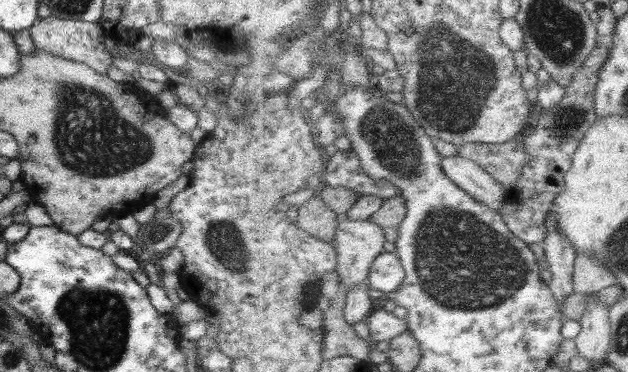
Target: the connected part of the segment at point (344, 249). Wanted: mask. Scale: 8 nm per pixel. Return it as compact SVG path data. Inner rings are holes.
M346 219L339 225L335 235L334 245L337 248L337 272L341 275L341 280L349 289L355 288L355 285L361 285L369 279L369 273L373 266L373 261L384 253L386 245L385 231L377 223L362 219Z

